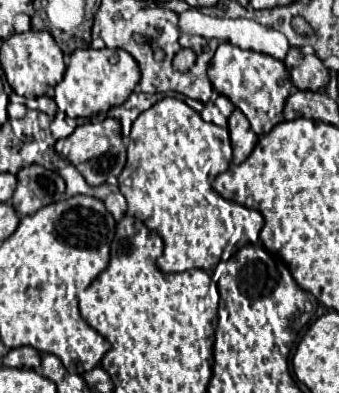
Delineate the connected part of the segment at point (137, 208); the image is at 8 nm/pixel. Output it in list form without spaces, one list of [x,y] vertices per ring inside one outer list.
[[[164,98],[134,120],[128,142],[128,160],[122,174],[118,176],[118,184],[128,202],[126,214],[142,220],[148,230],[156,230],[164,240],[164,254],[156,260],[162,272],[184,272],[190,268],[212,270],[242,246],[259,240],[264,225],[262,214],[226,200],[212,190],[212,181],[228,170],[232,164],[232,155],[228,128],[204,122],[196,110],[178,98]]]

